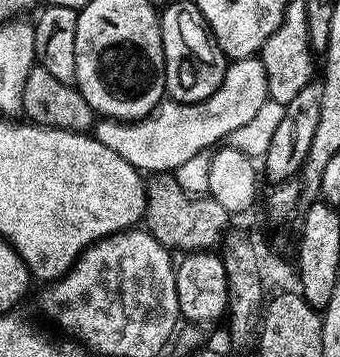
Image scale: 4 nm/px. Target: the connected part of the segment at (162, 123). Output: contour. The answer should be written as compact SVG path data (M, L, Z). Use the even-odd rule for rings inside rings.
M259 56L234 59L223 73L223 82L205 101L188 104L167 100L146 118L135 122L99 120L93 127L93 136L105 148L113 148L117 156L129 160L140 172L174 172L189 156L214 147L223 137L234 135L237 128L249 124L257 116L261 104L269 101L267 76L263 59ZM147 170L147 171L146 171Z

